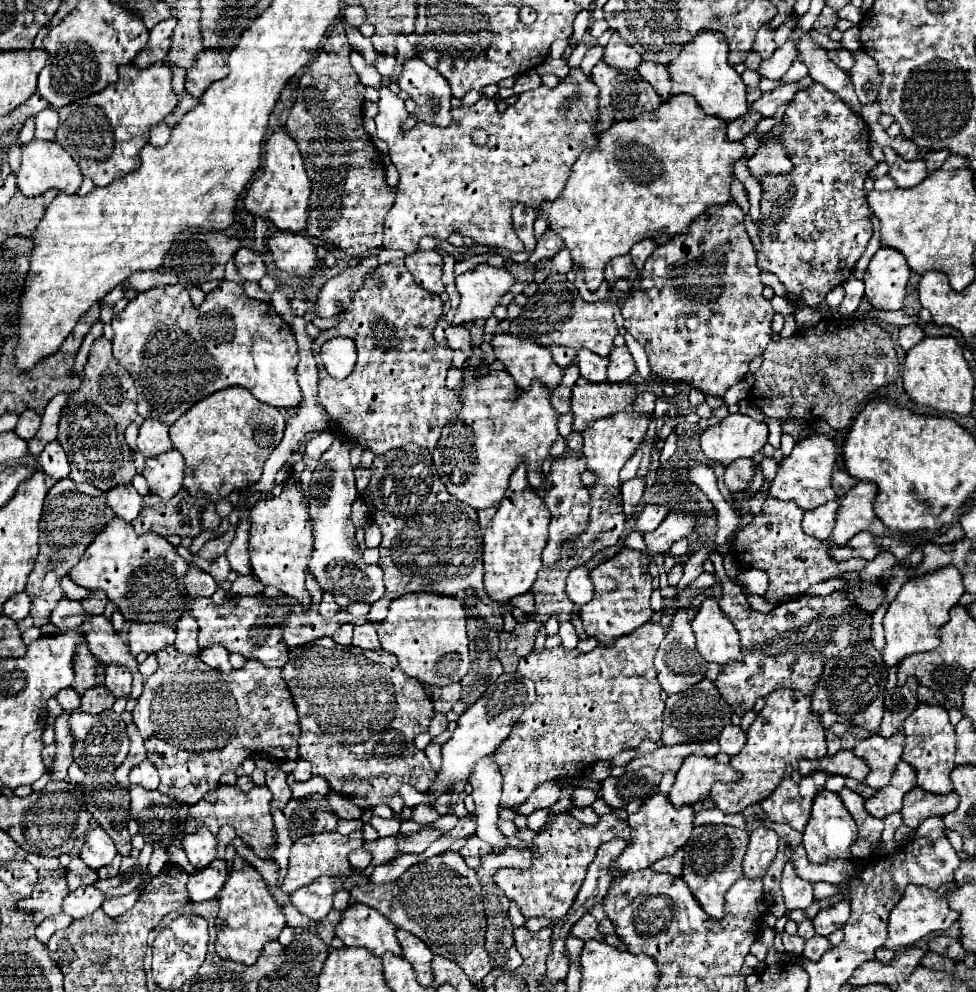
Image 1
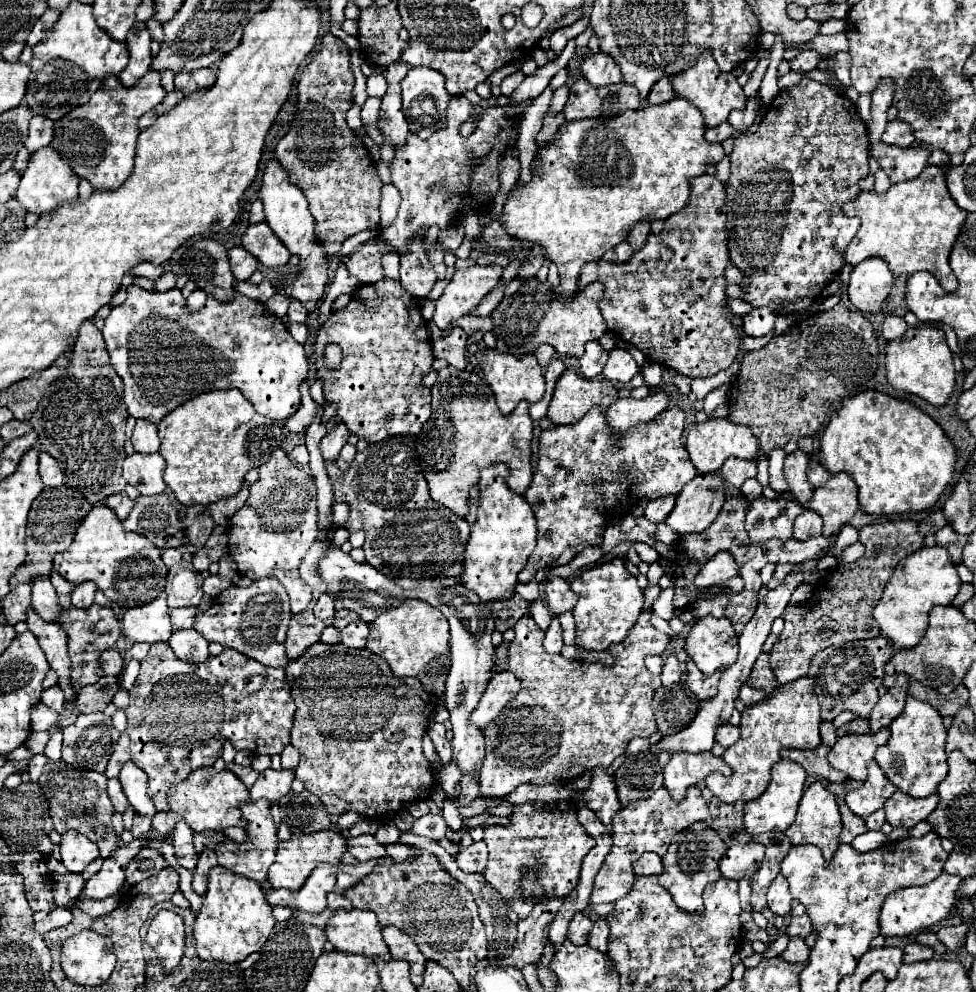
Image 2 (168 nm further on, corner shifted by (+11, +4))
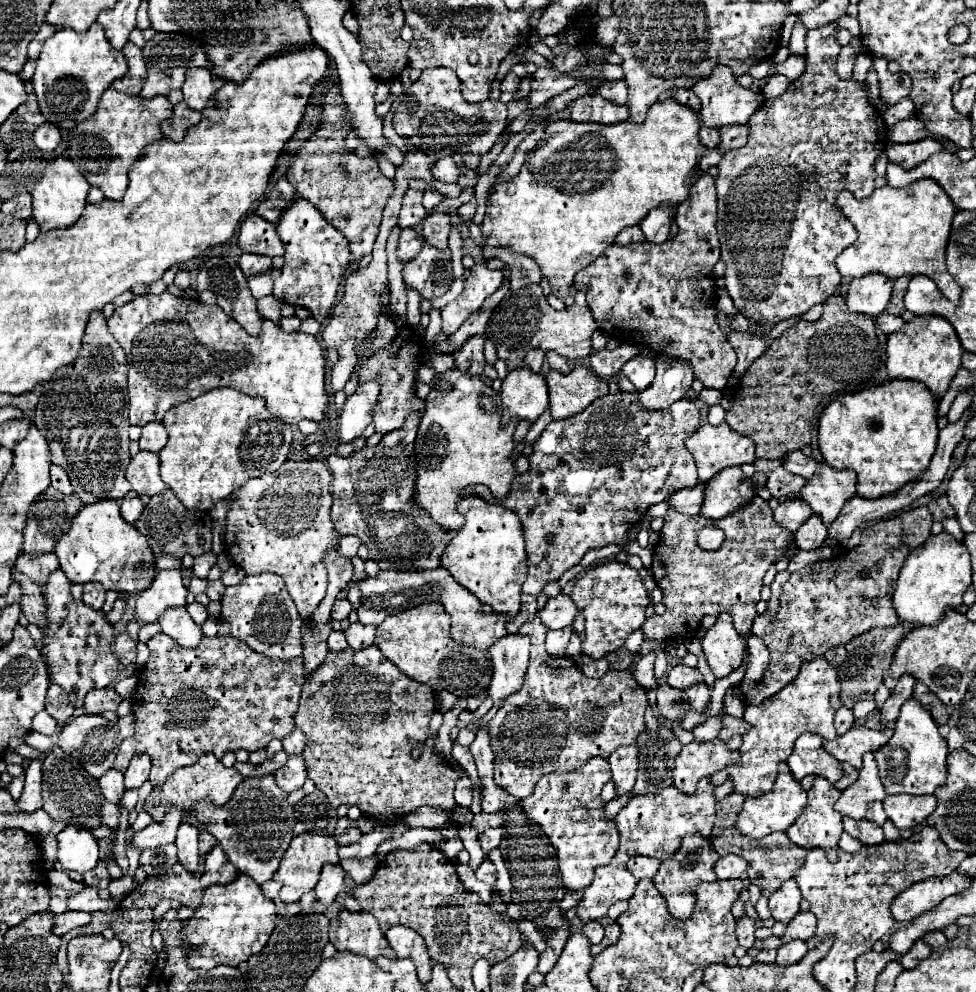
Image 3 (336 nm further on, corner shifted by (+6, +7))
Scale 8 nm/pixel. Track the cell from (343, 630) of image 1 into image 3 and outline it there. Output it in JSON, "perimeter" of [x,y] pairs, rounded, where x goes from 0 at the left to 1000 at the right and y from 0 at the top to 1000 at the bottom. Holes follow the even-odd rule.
{"perimeter":[[[340,635],[338,641],[336,641],[336,653],[342,655],[342,657],[346,657],[346,655],[355,655],[355,653],[357,653],[357,647],[355,647],[355,643],[352,643],[352,637],[344,637],[344,635]]]}

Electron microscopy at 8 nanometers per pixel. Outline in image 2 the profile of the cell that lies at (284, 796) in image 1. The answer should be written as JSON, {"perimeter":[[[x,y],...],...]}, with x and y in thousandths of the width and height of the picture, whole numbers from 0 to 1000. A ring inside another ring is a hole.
{"perimeter":[[[274,775],[269,779],[265,779],[265,785],[261,787],[261,791],[257,793],[257,805],[276,805],[278,809],[288,805],[290,801],[294,801],[298,797],[298,789],[302,785],[300,777],[294,775]]]}

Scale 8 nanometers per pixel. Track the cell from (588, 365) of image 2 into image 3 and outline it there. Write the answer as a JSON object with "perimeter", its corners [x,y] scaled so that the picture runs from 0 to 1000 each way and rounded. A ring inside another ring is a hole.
{"perimeter":[[[635,347],[629,353],[619,351],[619,353],[605,357],[605,369],[615,381],[623,381],[623,379],[633,377],[637,367],[643,365],[652,357],[654,357],[654,351],[648,349],[648,347]]]}

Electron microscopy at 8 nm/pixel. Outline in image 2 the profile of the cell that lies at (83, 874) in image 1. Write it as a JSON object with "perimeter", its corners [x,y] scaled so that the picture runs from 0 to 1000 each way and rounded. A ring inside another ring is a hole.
{"perimeter":[[[69,880],[58,882],[54,889],[54,904],[58,914],[69,914],[83,898],[85,898],[87,886],[83,881]]]}

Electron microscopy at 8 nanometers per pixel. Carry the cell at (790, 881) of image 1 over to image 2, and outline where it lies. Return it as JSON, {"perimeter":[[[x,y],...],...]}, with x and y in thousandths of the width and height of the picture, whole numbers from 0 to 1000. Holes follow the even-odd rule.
{"perimeter":[[[798,880],[796,886],[790,890],[788,898],[786,898],[786,914],[798,922],[798,924],[804,924],[808,918],[810,918],[810,900],[808,900],[808,894],[806,894],[806,886]]]}

